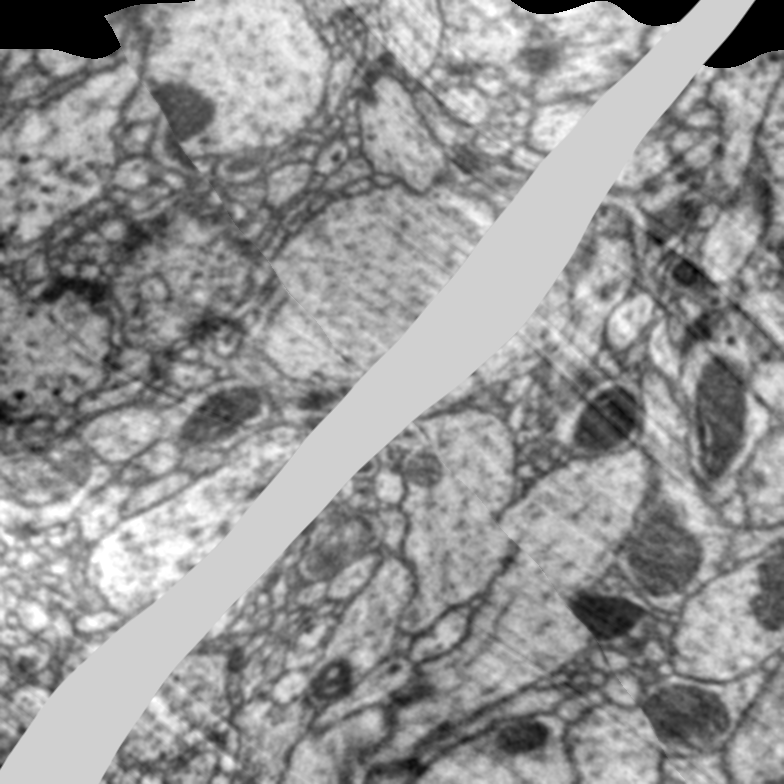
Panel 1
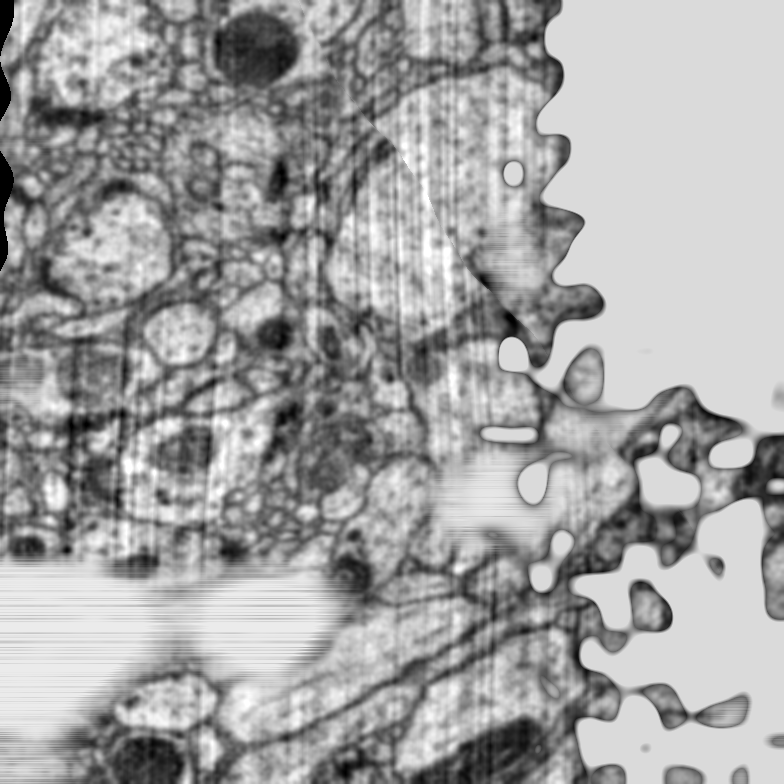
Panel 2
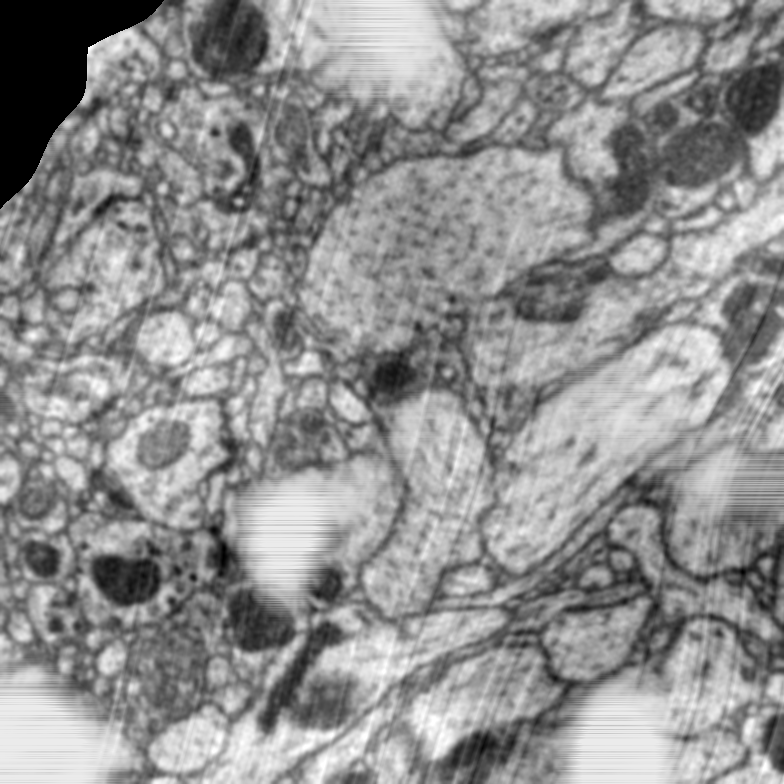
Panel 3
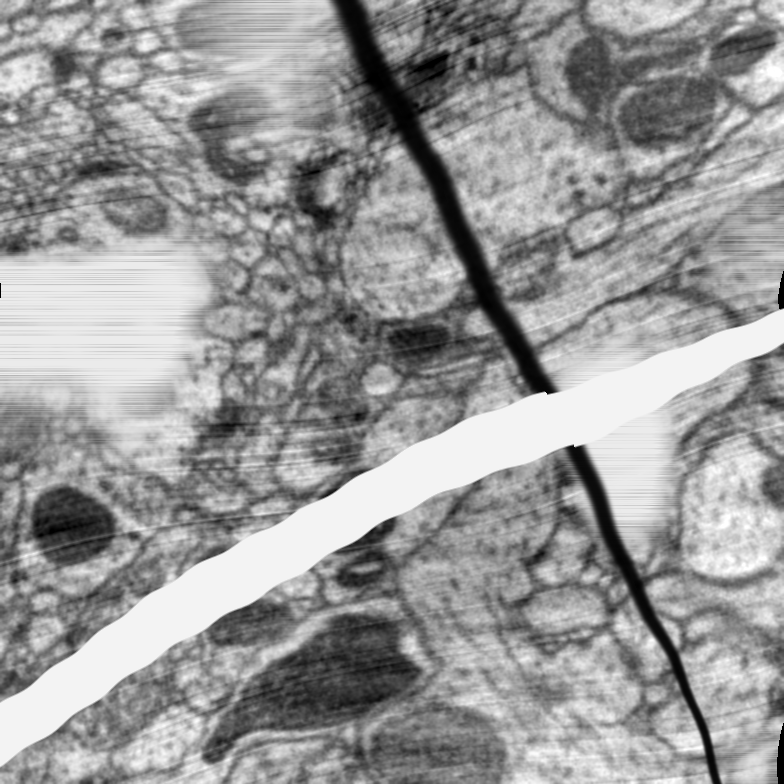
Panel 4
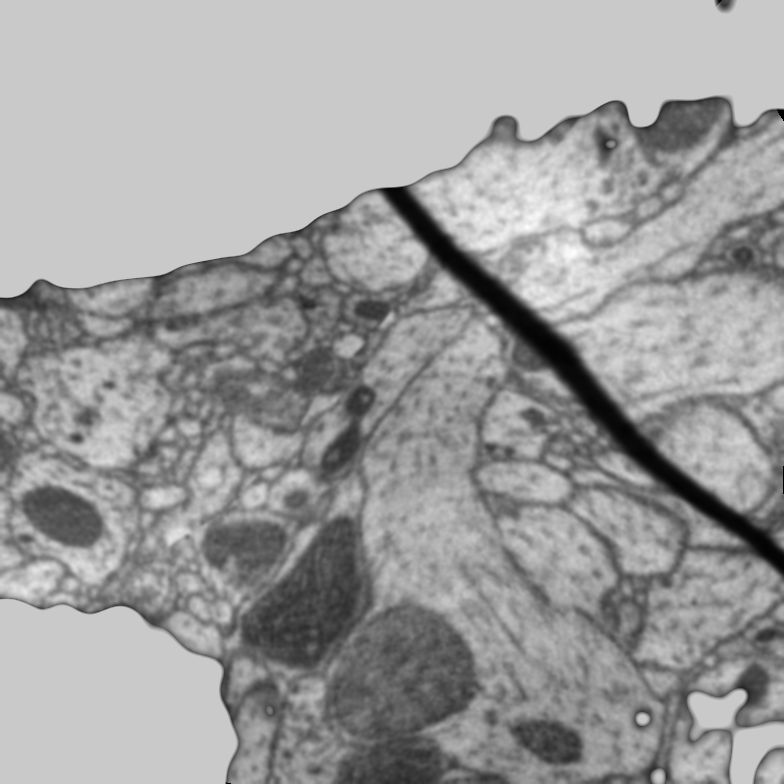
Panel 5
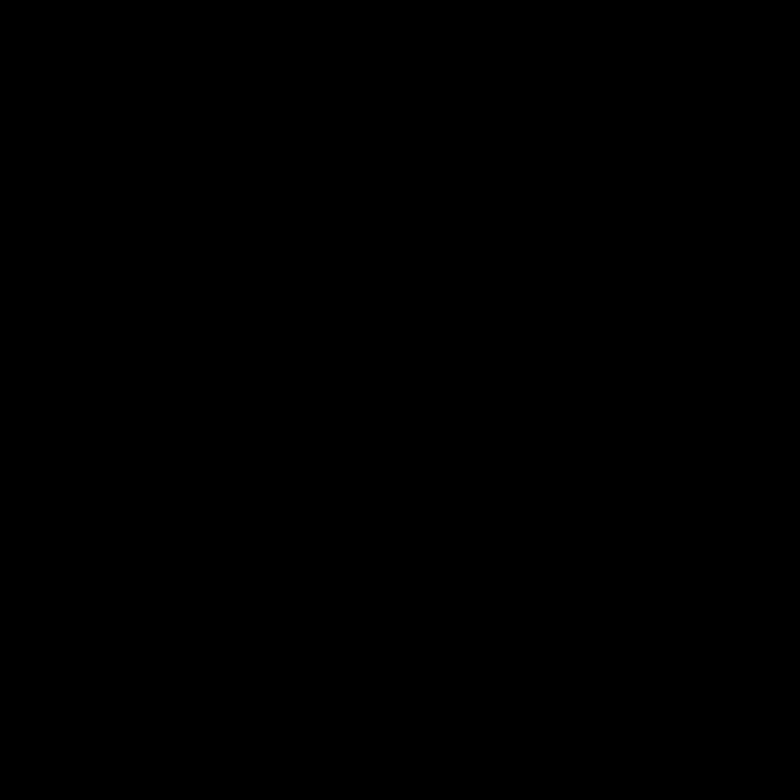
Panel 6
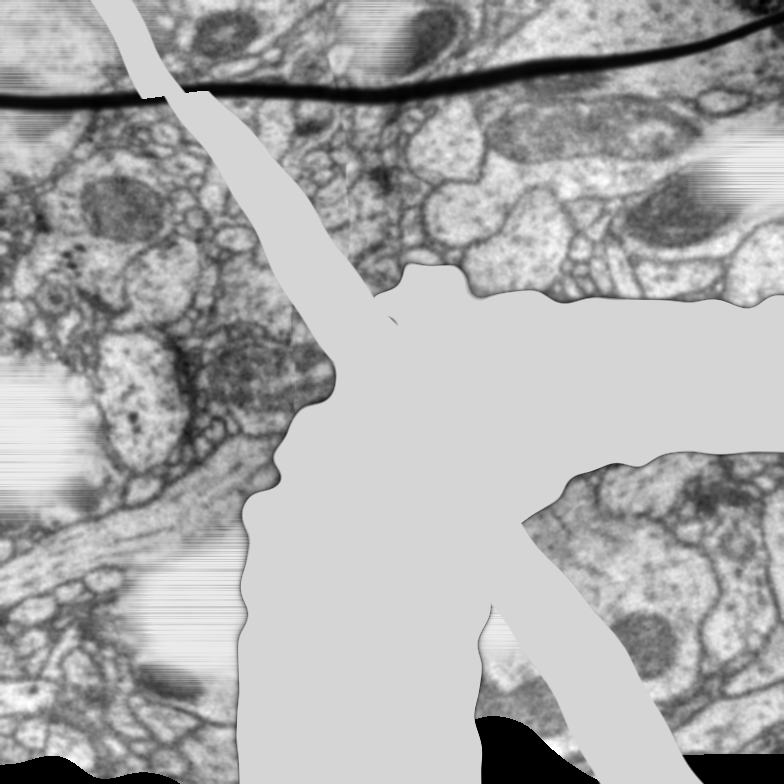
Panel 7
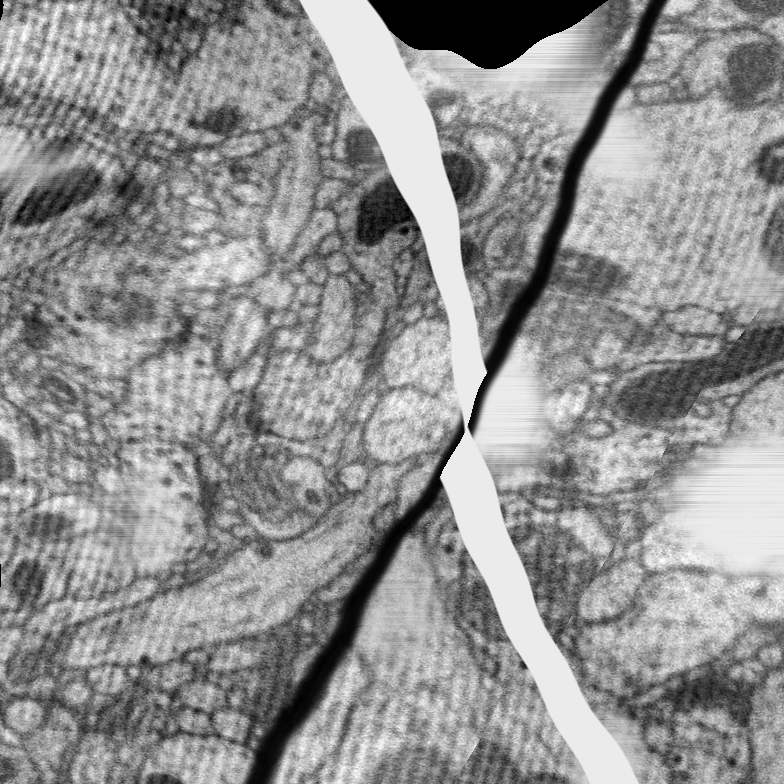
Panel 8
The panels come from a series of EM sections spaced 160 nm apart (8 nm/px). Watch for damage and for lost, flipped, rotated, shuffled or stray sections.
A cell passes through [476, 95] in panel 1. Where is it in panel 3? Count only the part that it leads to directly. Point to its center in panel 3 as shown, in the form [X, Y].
[504, 86]

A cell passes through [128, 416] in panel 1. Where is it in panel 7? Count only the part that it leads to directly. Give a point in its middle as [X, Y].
[161, 284]

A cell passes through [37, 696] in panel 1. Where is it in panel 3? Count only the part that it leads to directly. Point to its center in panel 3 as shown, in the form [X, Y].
[56, 613]

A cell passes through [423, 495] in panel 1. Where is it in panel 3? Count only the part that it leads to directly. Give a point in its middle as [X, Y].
[436, 449]

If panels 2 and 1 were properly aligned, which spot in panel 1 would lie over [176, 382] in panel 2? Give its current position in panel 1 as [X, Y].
[127, 480]

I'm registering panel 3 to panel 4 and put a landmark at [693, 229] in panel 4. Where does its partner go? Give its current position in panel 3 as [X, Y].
[754, 254]

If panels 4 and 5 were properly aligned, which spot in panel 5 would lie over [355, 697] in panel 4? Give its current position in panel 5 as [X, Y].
[325, 632]

